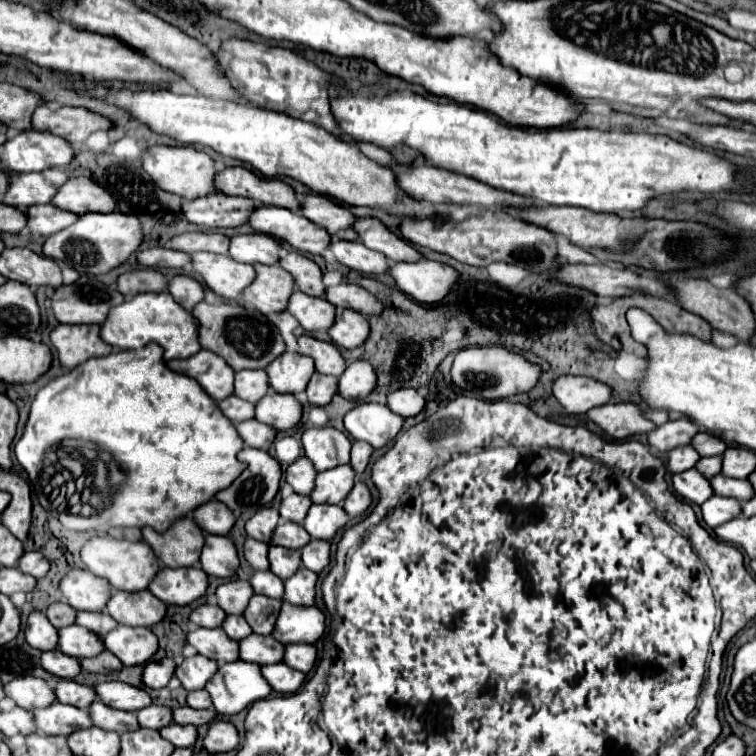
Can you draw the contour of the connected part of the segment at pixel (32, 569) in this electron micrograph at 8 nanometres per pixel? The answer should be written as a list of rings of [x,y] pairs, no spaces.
[[[30,551],[30,553],[22,555],[22,559],[18,561],[18,569],[36,579],[42,579],[48,573],[50,563],[46,561],[46,557],[40,551]]]

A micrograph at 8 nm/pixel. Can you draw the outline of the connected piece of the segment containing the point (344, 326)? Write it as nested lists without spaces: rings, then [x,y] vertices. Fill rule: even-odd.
[[[344,309],[344,311],[338,311],[336,325],[332,325],[328,333],[338,347],[354,349],[366,343],[370,335],[370,323],[362,313],[354,309]]]

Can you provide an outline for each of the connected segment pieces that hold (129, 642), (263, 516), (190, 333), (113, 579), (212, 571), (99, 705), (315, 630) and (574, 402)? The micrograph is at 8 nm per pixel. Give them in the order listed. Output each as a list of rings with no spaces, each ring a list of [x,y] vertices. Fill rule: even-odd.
[[[118,625],[104,637],[104,645],[124,665],[144,665],[158,651],[158,637],[148,627]]]
[[[264,507],[246,523],[246,533],[248,533],[248,537],[252,537],[256,541],[270,543],[278,521],[280,521],[278,511],[274,507]]]
[[[168,291],[162,293],[140,293],[132,299],[126,299],[124,305],[118,305],[110,311],[110,317],[104,321],[102,339],[118,349],[142,349],[148,343],[158,343],[164,349],[164,359],[186,359],[196,355],[202,347],[198,343],[198,323],[192,313],[182,309]]]
[[[110,535],[104,537],[92,537],[84,547],[82,547],[82,561],[86,563],[86,569],[102,579],[108,579],[108,583],[118,589],[118,591],[128,591],[128,593],[136,593],[136,591],[144,591],[148,589],[150,581],[154,579],[154,575],[162,569],[160,559],[154,555],[152,547],[144,541],[140,543],[132,543],[132,541],[120,541],[114,539]]]
[[[206,535],[200,565],[208,575],[232,577],[240,567],[236,545],[224,535]]]
[[[94,701],[90,705],[90,715],[92,715],[94,725],[106,731],[124,733],[124,731],[134,731],[140,727],[134,711],[118,711],[114,707],[104,705],[102,701]]]
[[[284,601],[272,637],[276,637],[284,645],[290,643],[314,645],[324,635],[324,629],[326,629],[326,617],[318,607],[292,605]]]
[[[560,375],[554,381],[554,397],[564,405],[568,413],[580,415],[594,407],[606,405],[612,397],[612,389],[590,377]]]

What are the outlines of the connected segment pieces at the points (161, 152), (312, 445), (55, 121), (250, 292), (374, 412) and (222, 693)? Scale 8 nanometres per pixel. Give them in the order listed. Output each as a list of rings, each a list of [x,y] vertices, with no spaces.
[[[152,147],[152,153],[146,151],[142,159],[144,159],[144,169],[150,173],[150,177],[154,177],[154,181],[168,193],[176,193],[190,201],[196,197],[206,197],[206,193],[208,195],[216,193],[214,177],[218,169],[210,155],[194,147]]]
[[[312,427],[302,435],[306,457],[314,463],[316,471],[326,471],[350,461],[350,439],[334,427]]]
[[[40,105],[32,117],[32,129],[50,131],[70,143],[76,143],[84,141],[94,131],[112,129],[112,123],[106,117],[82,107],[62,107],[58,111],[50,111],[46,105]]]
[[[254,265],[254,269],[256,279],[242,293],[244,303],[256,307],[262,315],[286,311],[294,291],[294,277],[280,265]]]
[[[360,403],[348,411],[344,425],[354,439],[370,443],[374,449],[380,449],[392,441],[402,429],[404,417],[392,413],[386,405],[380,403]]]
[[[234,661],[220,665],[218,673],[206,683],[206,691],[220,715],[234,715],[254,701],[266,699],[272,687],[264,681],[260,665]]]

